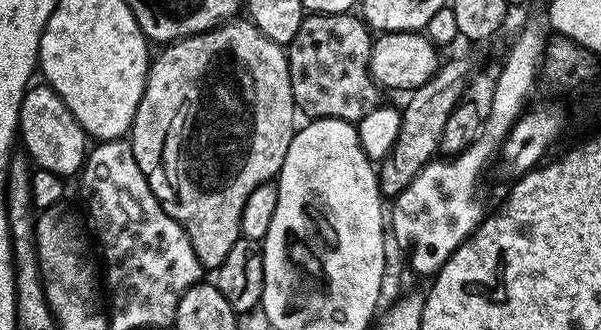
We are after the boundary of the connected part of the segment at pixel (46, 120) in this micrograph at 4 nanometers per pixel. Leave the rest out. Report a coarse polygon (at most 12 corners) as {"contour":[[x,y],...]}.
{"contour":[[52,86],[24,92],[17,134],[40,170],[78,175],[89,135]]}

